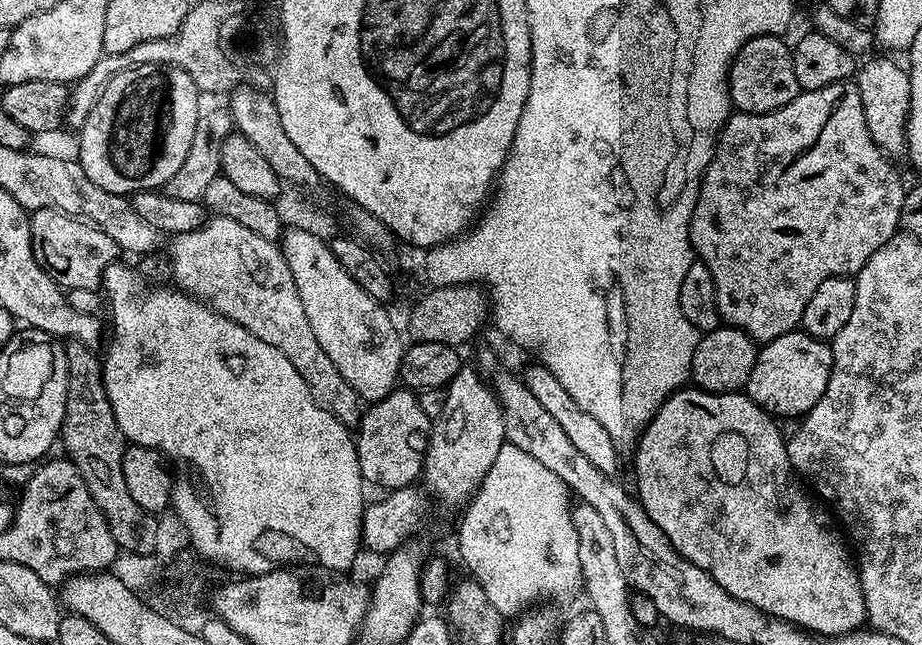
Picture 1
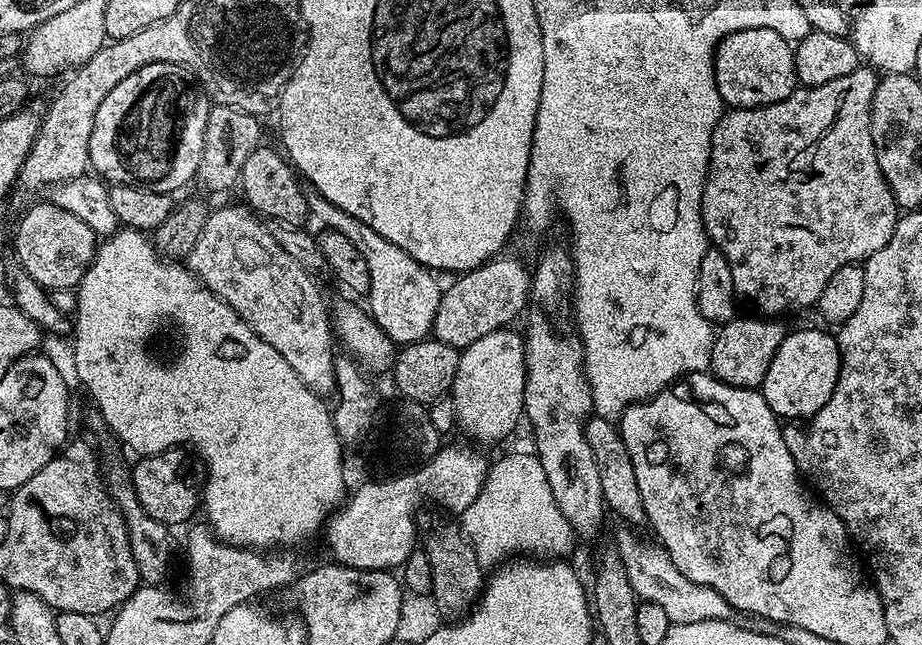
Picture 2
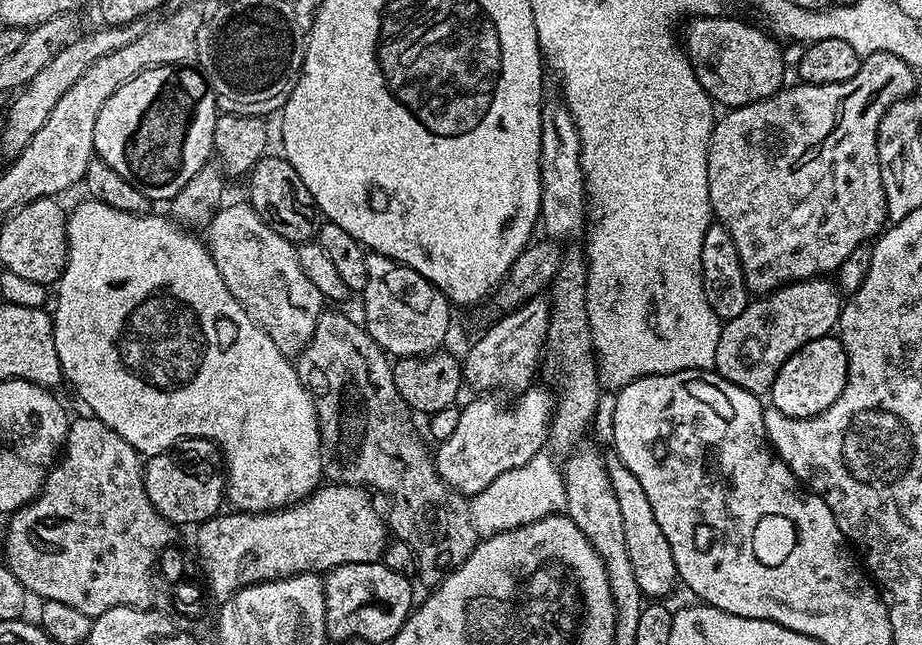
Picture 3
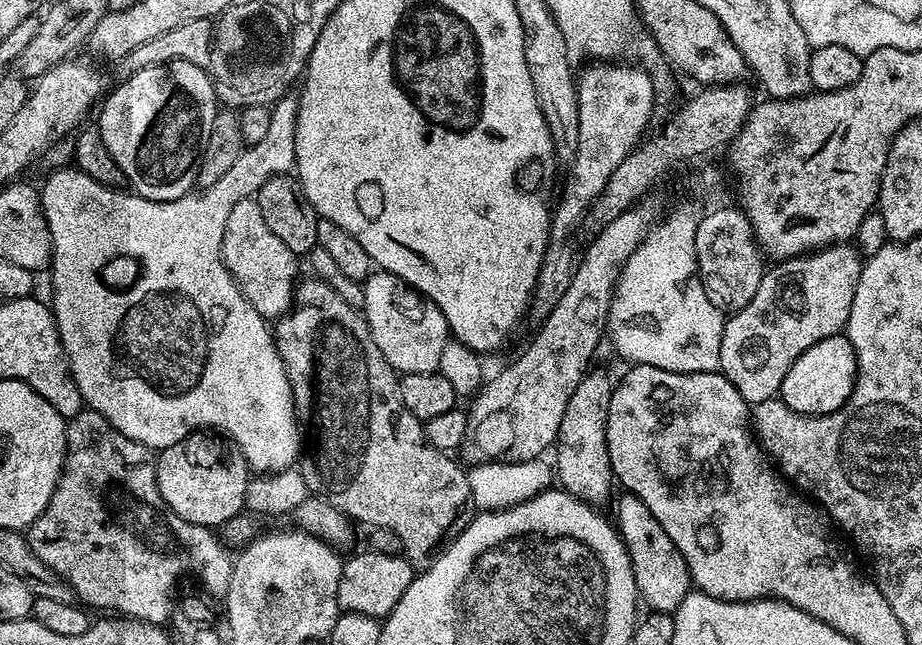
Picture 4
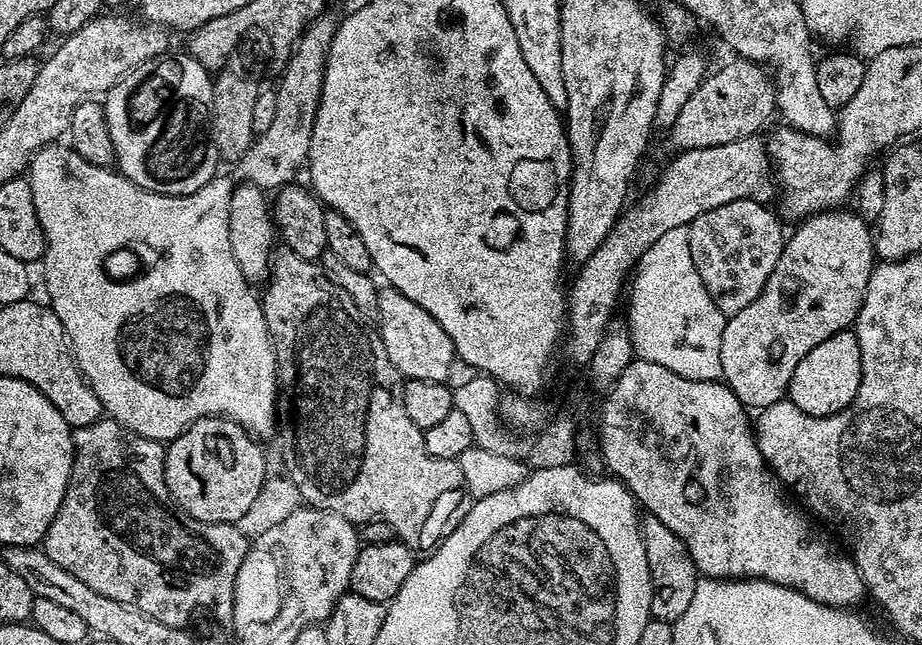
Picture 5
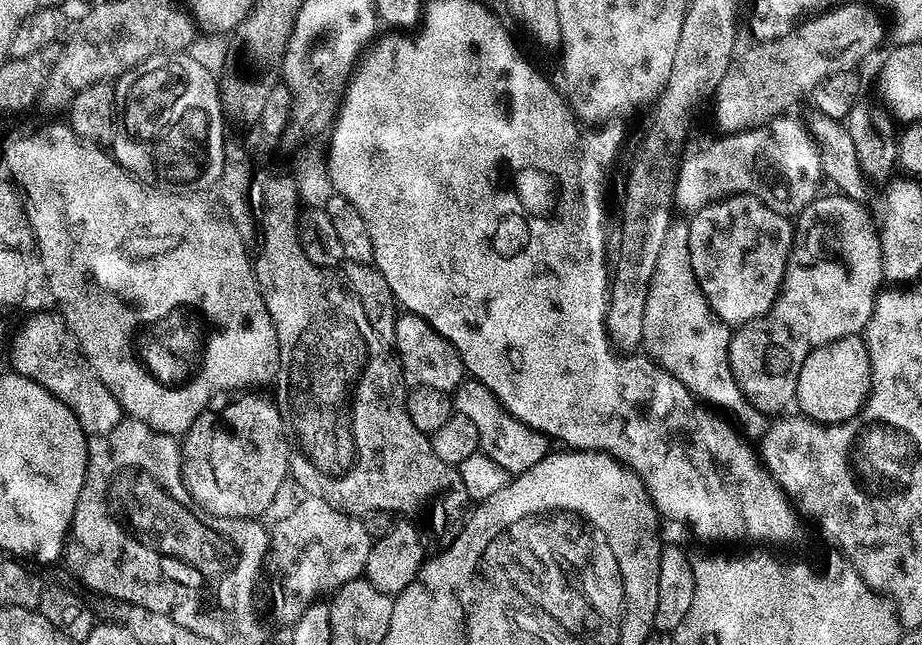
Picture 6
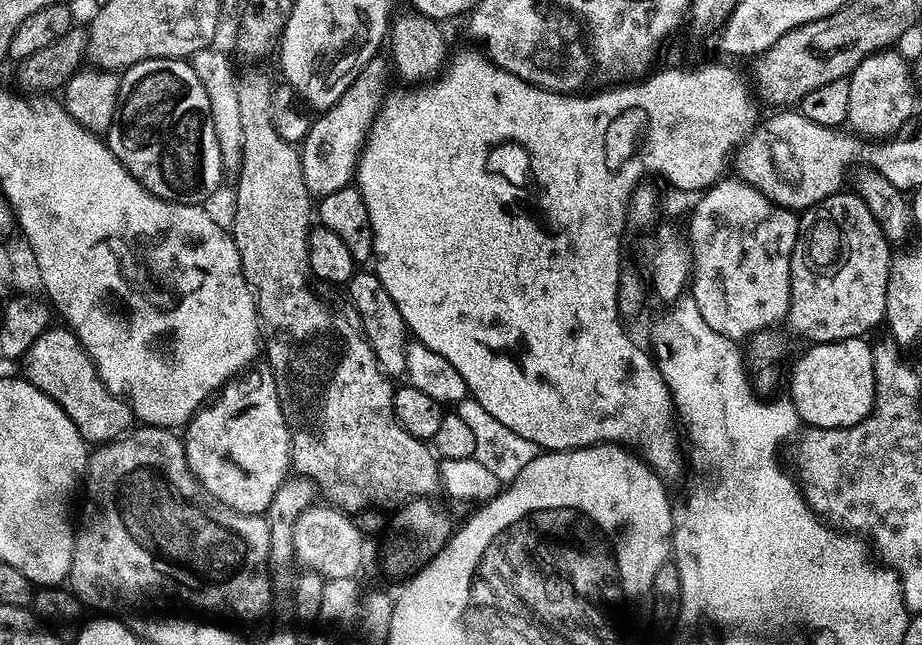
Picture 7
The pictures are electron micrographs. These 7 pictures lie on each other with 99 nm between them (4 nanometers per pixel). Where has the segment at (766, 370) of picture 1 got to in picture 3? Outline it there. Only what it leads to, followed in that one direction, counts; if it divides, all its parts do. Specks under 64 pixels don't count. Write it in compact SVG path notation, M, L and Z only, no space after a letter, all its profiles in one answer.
M829 334L811 340L806 346L798 349L793 356L786 358L782 370L778 370L778 378L774 378L770 393L771 407L782 410L795 420L805 420L811 416L822 414L842 394L848 377L848 355L839 335Z

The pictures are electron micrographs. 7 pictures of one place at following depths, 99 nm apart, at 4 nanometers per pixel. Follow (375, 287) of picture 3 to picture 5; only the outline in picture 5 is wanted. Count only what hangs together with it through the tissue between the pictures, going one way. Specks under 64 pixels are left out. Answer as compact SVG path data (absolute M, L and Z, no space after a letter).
M384 286L380 288L378 314L378 335L390 362L400 371L401 377L426 382L447 381L450 366L457 359L456 347L430 313L422 310L418 302L410 302L410 298L406 298L406 294L397 288Z

